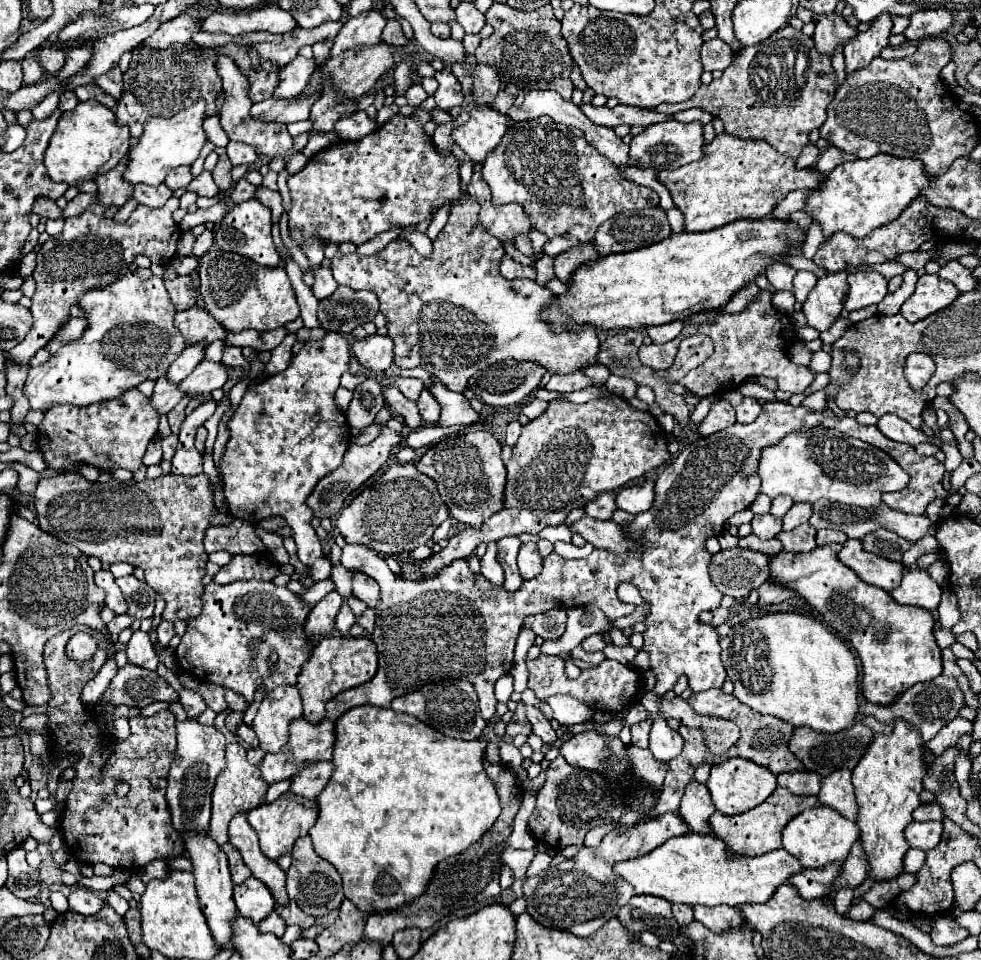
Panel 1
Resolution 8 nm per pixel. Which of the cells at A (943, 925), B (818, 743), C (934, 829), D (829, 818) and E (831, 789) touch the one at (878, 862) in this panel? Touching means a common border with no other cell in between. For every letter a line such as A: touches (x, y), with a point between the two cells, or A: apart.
A: apart
B: touches (864, 753)
C: touches (905, 836)
D: touches (858, 830)
E: touches (854, 795)

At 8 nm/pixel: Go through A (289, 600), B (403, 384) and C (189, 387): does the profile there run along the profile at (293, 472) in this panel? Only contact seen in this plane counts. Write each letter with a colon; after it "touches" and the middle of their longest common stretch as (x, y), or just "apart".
A: apart
B: apart
C: apart

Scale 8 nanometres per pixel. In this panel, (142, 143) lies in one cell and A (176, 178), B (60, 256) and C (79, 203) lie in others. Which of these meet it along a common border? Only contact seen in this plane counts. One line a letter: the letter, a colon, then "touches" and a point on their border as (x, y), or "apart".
A: touches (173, 168)
B: touches (122, 177)
C: apart

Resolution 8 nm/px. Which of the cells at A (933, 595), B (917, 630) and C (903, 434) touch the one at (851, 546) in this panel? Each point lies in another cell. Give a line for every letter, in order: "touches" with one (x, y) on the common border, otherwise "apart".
A: touches (901, 577)
B: touches (857, 573)
C: apart

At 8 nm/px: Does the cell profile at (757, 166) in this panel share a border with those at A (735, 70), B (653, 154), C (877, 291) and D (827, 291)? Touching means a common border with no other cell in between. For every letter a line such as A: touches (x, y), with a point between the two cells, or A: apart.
A: touches (765, 141)
B: touches (685, 164)
C: apart
D: apart

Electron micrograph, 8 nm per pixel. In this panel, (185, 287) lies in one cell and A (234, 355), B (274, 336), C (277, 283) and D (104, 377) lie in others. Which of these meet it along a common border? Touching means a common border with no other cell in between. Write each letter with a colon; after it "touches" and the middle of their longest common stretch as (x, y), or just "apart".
A: apart
B: apart
C: touches (198, 292)
D: touches (169, 295)

